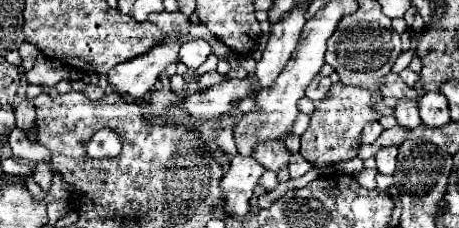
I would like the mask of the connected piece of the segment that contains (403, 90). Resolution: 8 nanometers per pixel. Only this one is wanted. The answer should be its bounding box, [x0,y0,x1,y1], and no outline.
[381,73,419,101]

